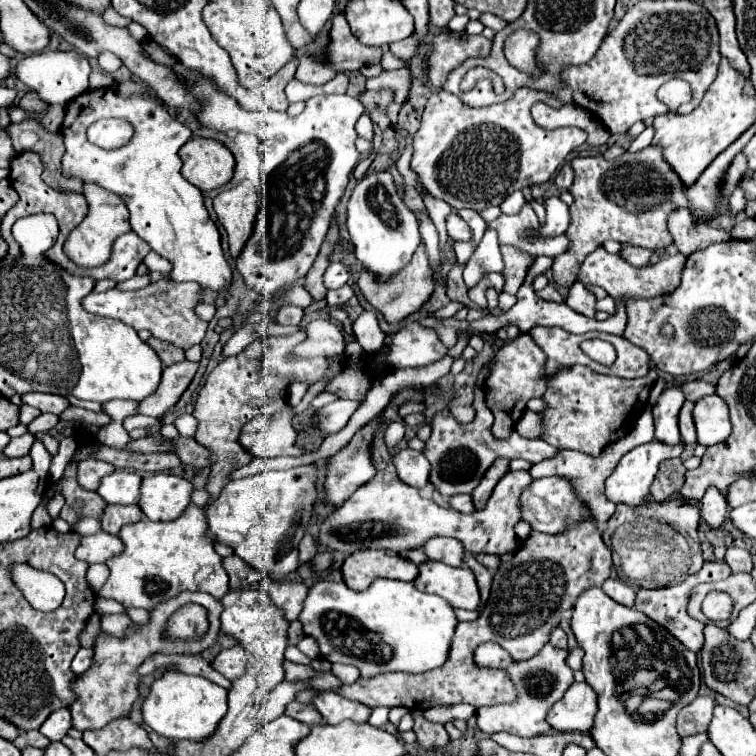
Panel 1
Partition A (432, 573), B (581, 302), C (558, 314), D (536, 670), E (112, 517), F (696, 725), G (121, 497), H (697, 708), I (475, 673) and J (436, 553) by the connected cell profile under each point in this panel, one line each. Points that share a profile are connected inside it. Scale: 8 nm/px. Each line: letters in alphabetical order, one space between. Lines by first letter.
A
B
C
D
E
F H
G
I
J

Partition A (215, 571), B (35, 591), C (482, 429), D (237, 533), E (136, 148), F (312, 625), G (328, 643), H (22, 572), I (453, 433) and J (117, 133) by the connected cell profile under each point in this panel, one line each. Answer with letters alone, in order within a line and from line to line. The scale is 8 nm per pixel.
A
B H
C I
D
E
F G
J

